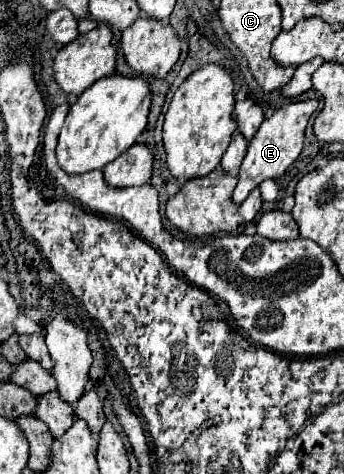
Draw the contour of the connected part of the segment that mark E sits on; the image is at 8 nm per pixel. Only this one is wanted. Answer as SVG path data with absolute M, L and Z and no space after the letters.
M303 100L303 102L289 102L285 106L281 106L279 110L273 112L273 116L269 116L267 120L263 120L261 128L257 130L257 134L253 136L253 140L249 142L247 154L243 158L243 164L239 166L239 182L237 188L233 192L233 200L237 204L241 204L247 194L257 188L263 180L267 178L277 178L281 176L301 154L303 150L303 136L305 136L305 126L309 122L309 118L313 116L313 112L317 110L317 100Z

